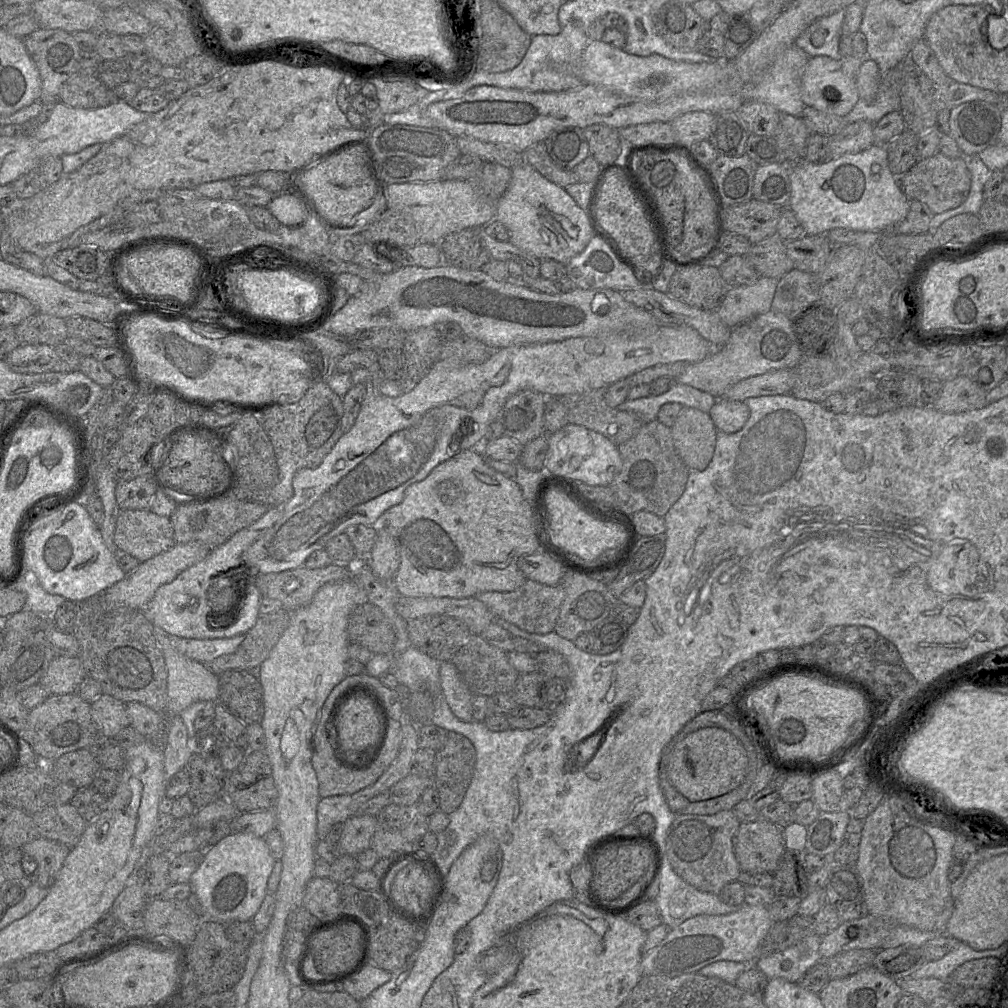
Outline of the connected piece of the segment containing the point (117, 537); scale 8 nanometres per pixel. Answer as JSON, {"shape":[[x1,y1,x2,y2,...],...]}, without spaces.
{"shape":[[149,509,121,510,114,532,114,543,118,552,125,552,144,562,175,545,173,525,170,517,159,516]]}

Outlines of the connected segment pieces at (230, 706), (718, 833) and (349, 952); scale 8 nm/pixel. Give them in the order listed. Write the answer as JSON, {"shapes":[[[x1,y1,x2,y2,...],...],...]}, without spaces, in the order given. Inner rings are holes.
{"shapes":[[[259,668,226,670,218,676,218,702,245,725,260,722,263,716,263,689]],[[732,810,713,815,676,814,666,837,666,856,674,872,699,891,718,895,726,884,737,881,742,871,733,848,739,826]],[[355,919,340,920,321,929,312,940,313,956,324,974,356,964,363,951,363,927]]]}

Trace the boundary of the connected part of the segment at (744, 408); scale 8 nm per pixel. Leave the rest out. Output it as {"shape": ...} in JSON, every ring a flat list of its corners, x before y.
{"shape":[[717,399,709,415,718,431,733,434,746,424,750,409,744,401]]}

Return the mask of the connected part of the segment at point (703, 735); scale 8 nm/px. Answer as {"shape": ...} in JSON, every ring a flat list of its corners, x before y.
{"shape":[[705,727,686,735,670,749,664,764,669,782,690,802,727,794,745,779,748,756,741,742,729,731]]}

